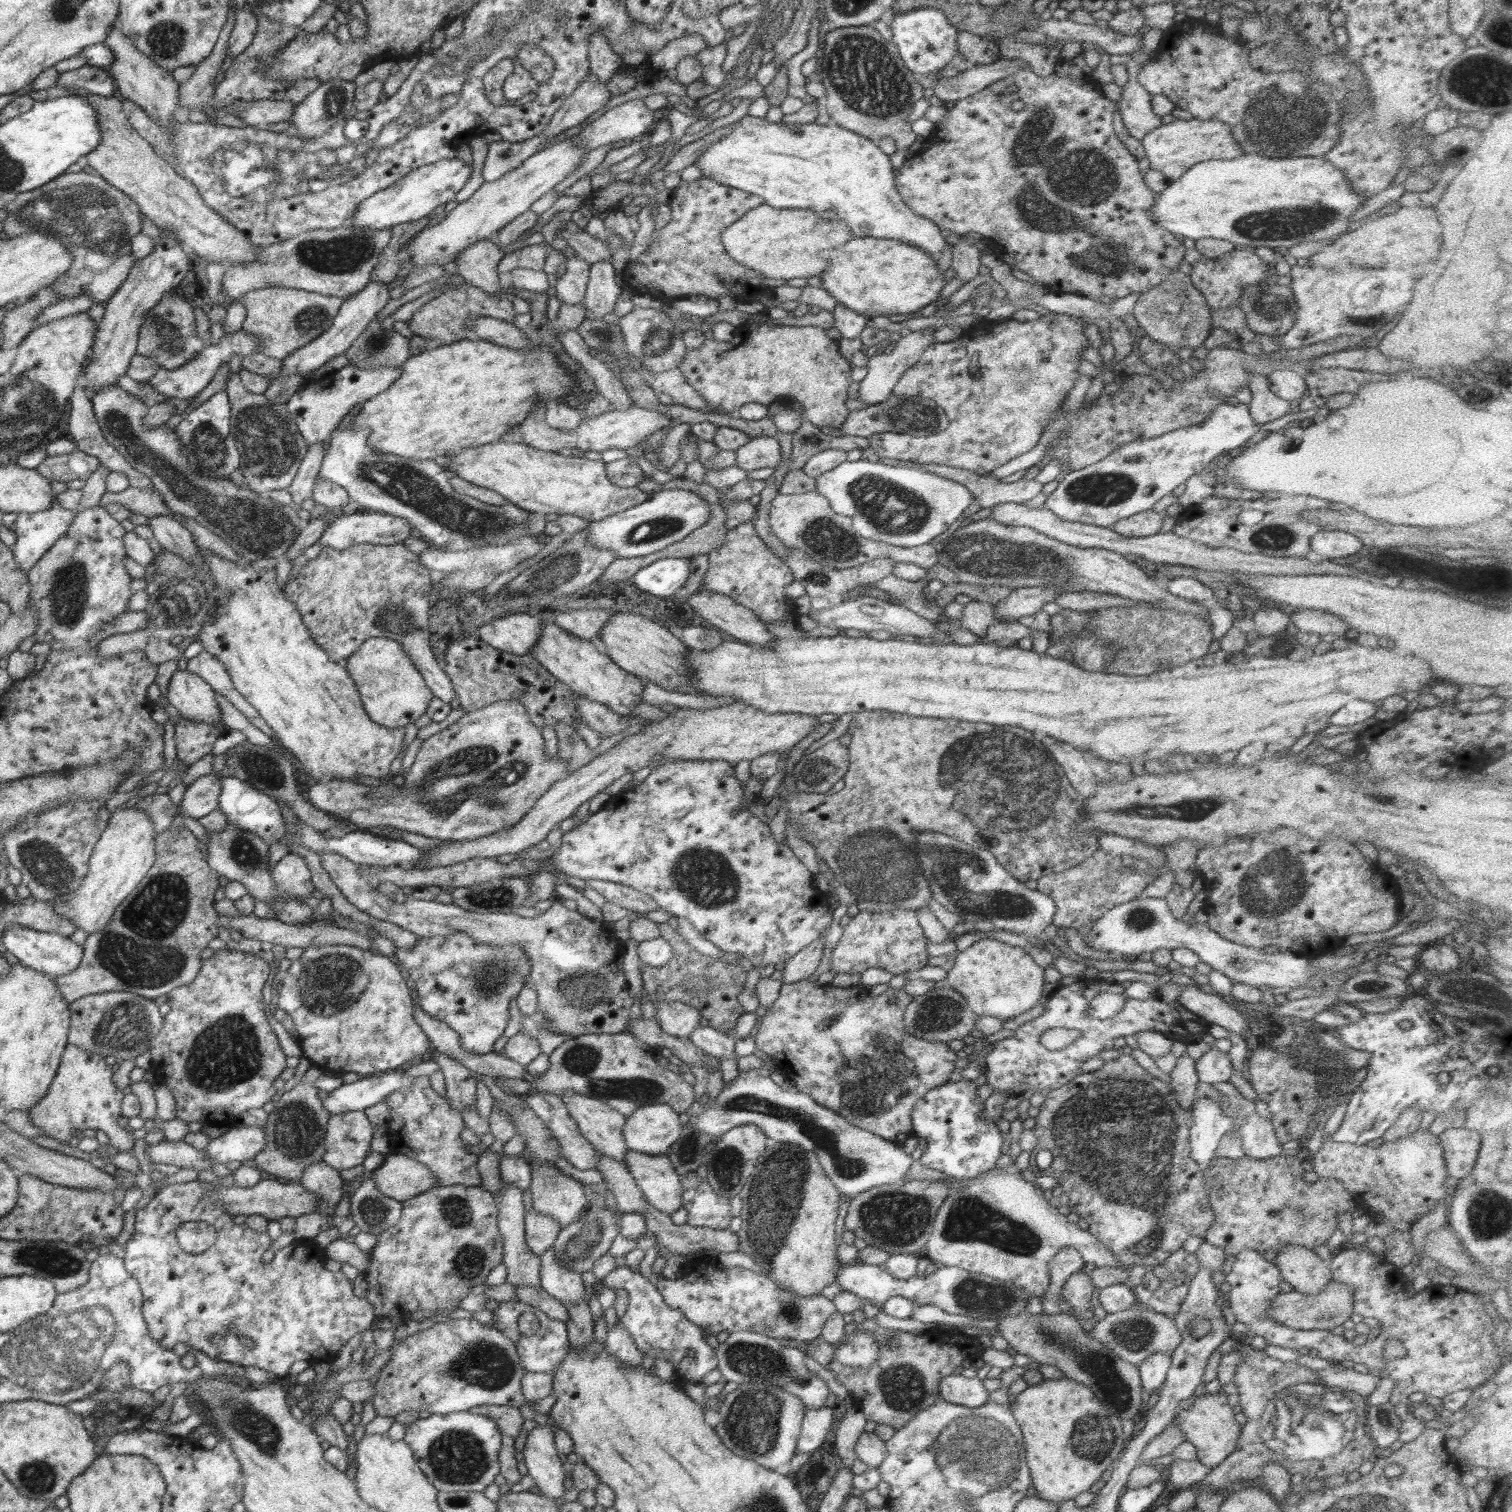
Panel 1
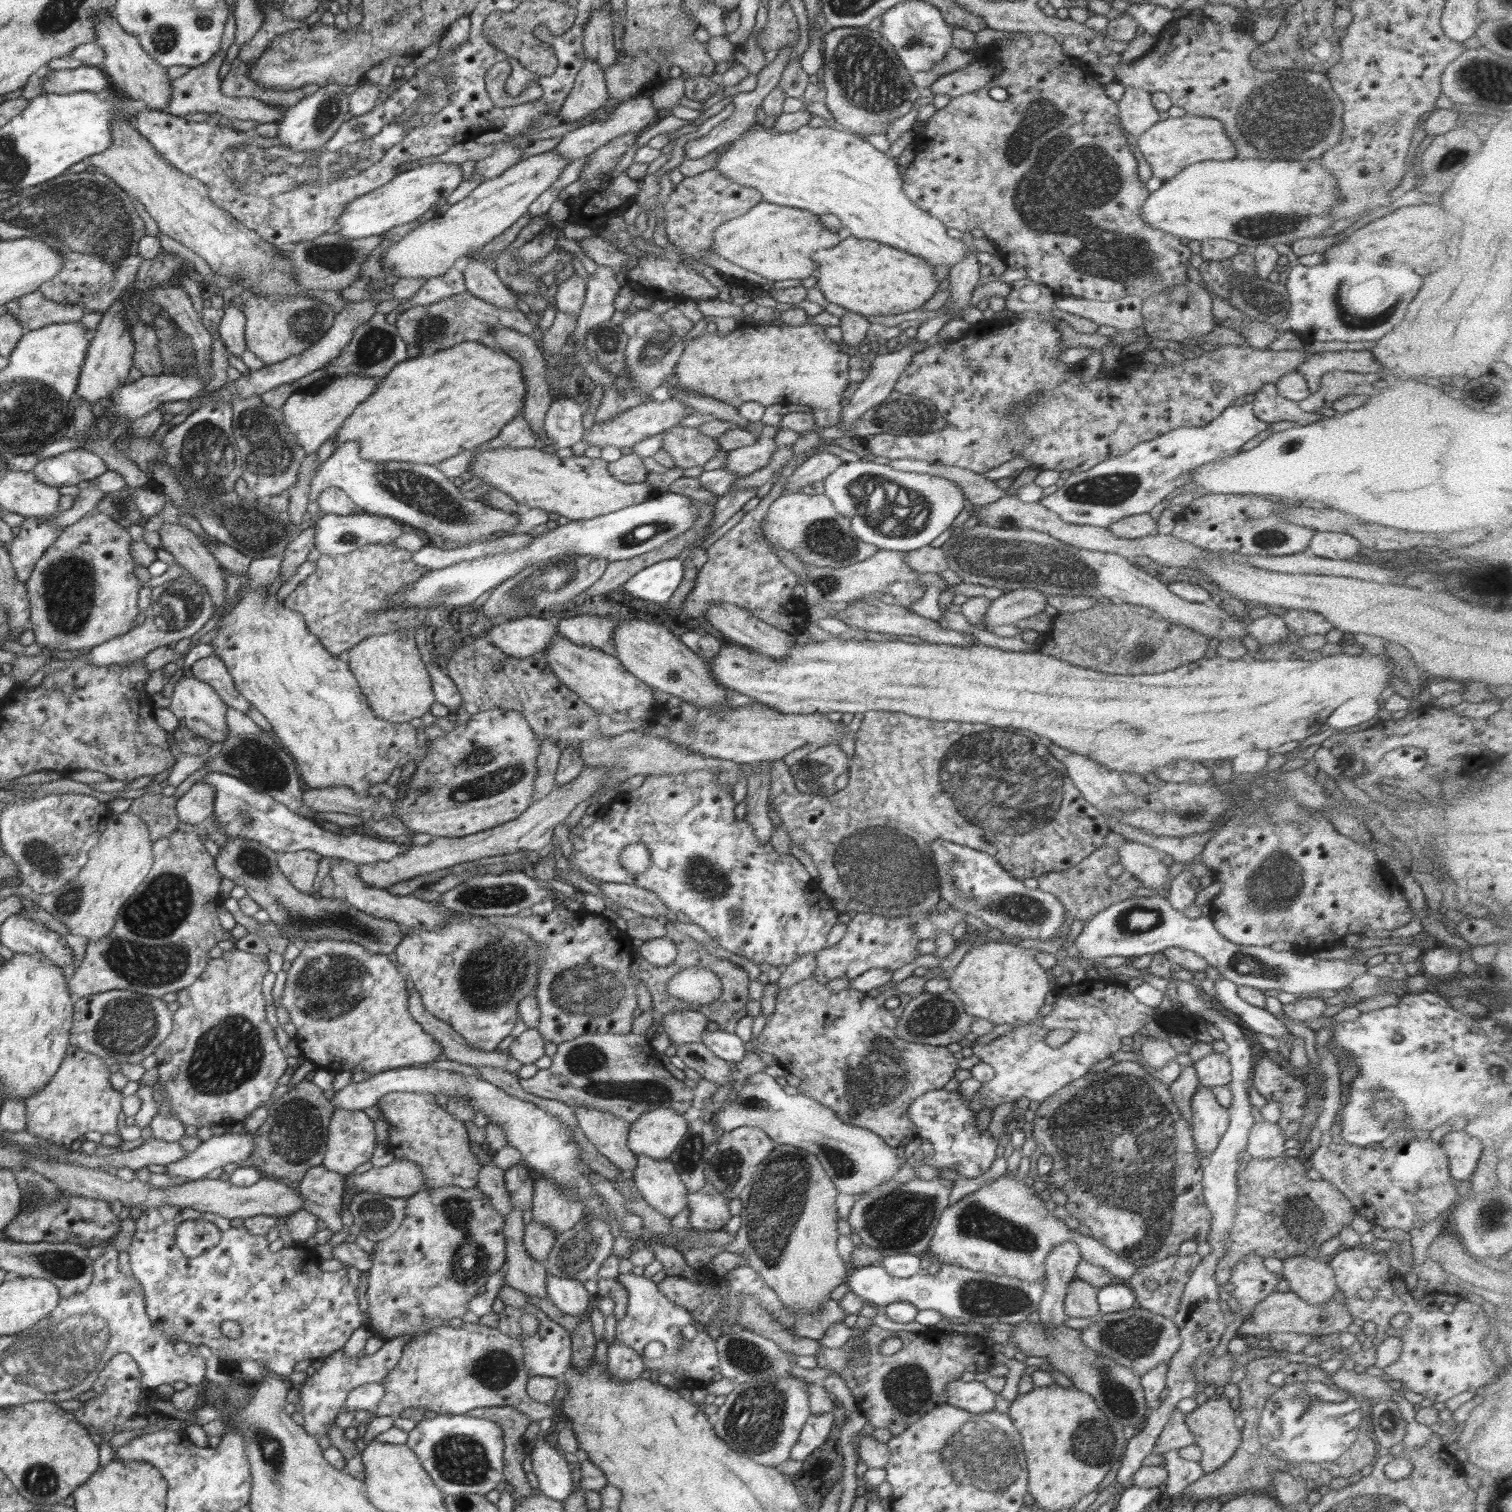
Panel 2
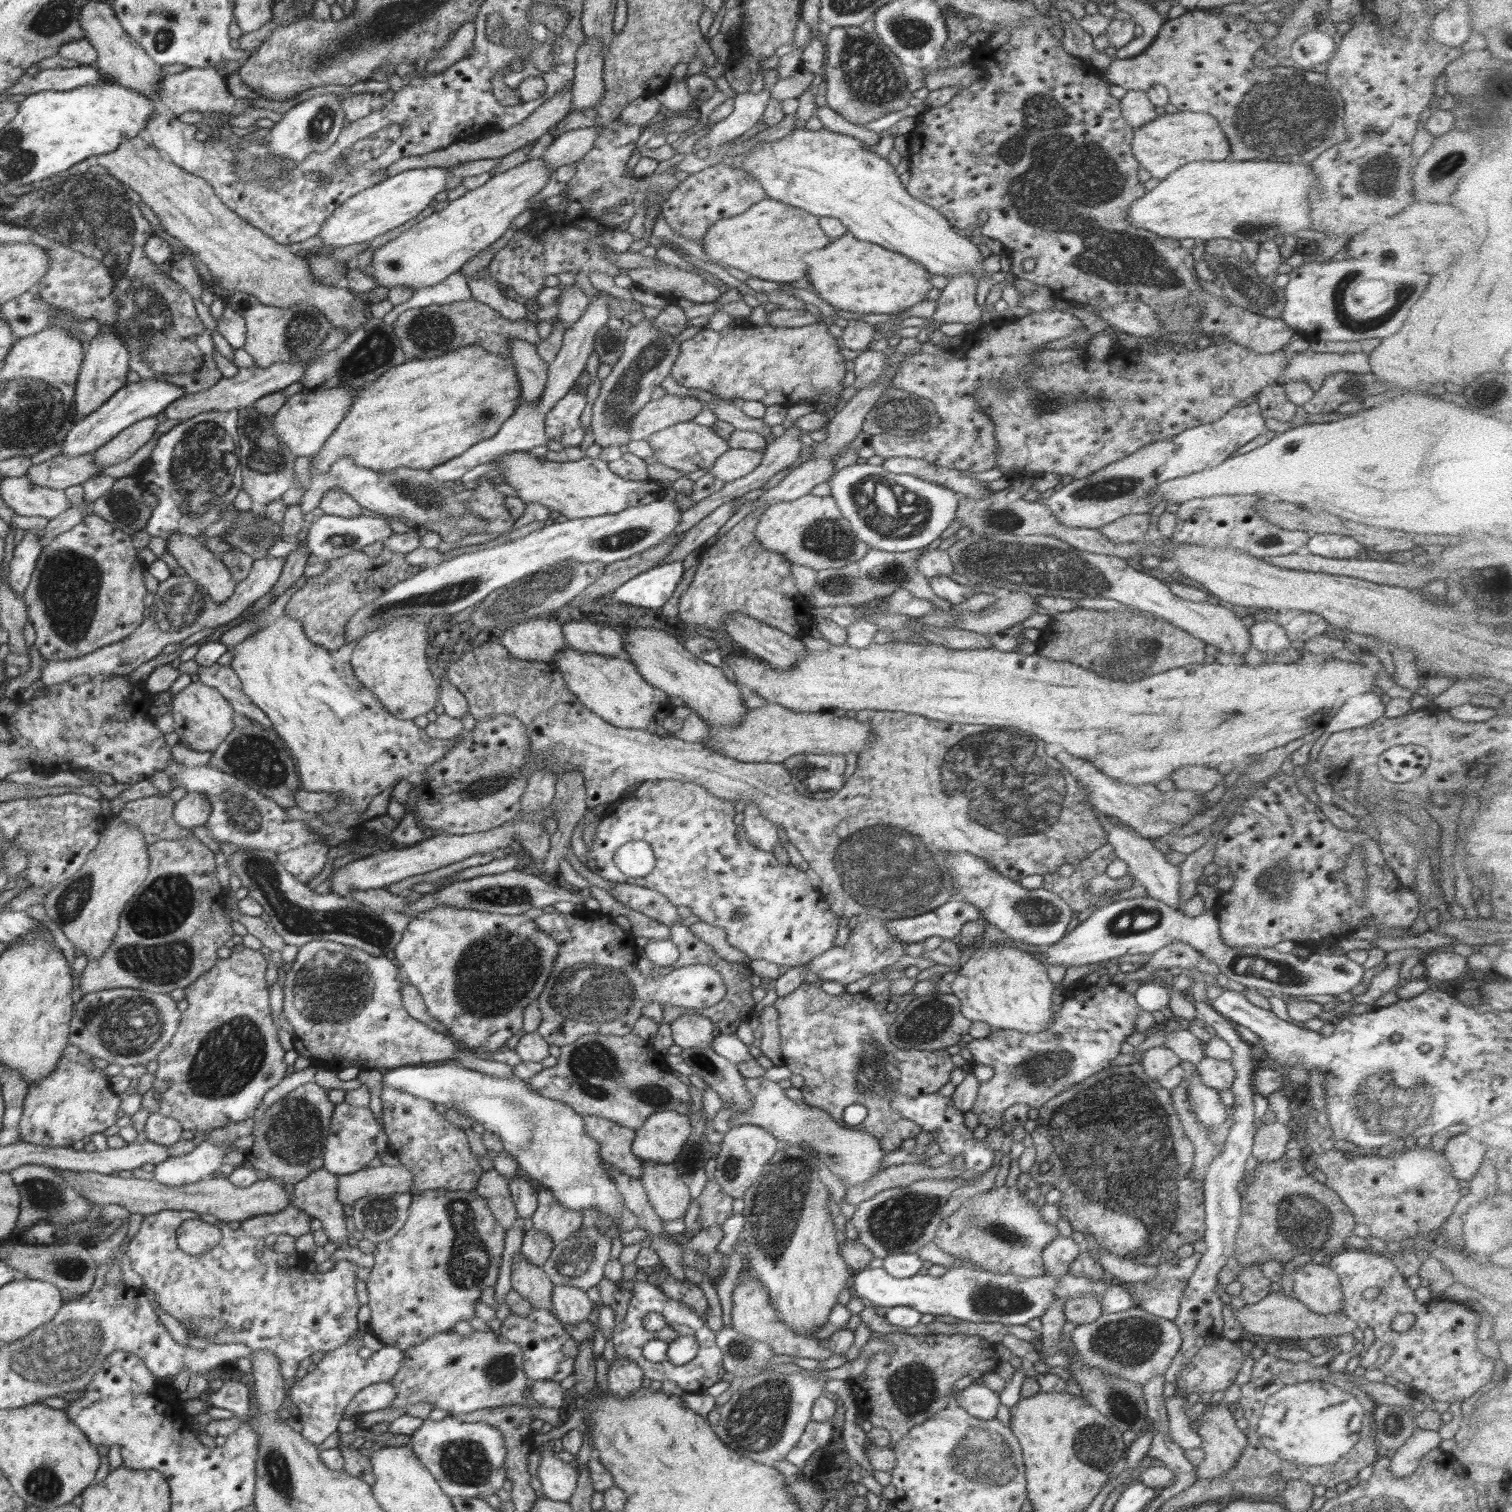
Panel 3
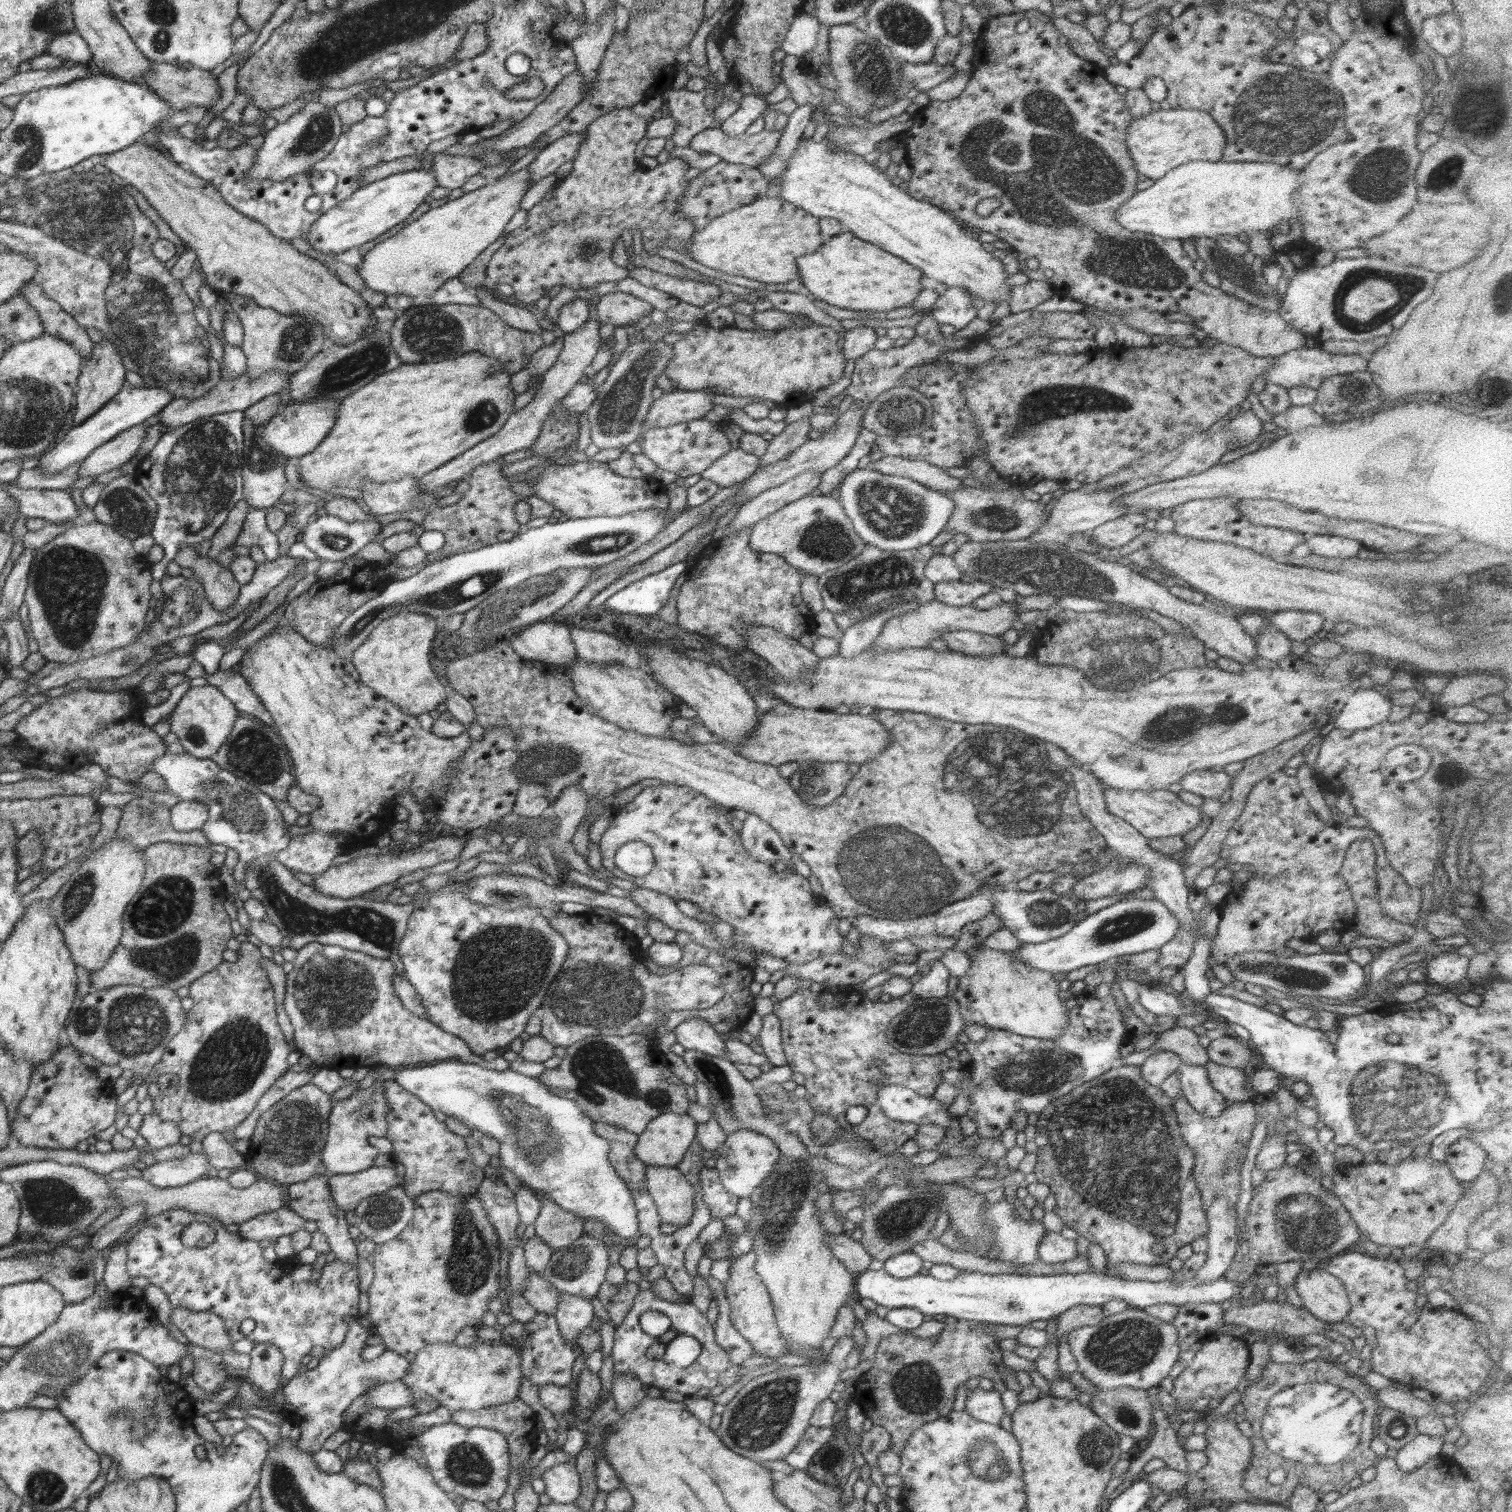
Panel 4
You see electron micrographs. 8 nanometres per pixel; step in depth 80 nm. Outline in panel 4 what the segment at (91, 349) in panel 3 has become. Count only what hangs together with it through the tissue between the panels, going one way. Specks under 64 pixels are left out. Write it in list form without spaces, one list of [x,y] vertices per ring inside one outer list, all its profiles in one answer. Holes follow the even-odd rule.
[[[103,339],[100,344],[94,343],[89,359],[82,364],[81,373],[78,377],[76,395],[76,413],[74,424],[80,424],[89,419],[92,414],[98,412],[105,404],[114,398],[120,389],[126,384],[124,368],[119,350],[108,340]]]

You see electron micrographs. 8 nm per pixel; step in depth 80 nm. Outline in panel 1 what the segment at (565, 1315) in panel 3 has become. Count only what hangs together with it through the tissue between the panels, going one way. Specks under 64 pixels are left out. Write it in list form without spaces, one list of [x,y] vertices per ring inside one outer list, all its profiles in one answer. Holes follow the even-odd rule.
[[[550,1247],[541,1254],[541,1287],[562,1306],[574,1306],[584,1302],[585,1286],[581,1275],[564,1268],[556,1258],[555,1250]]]

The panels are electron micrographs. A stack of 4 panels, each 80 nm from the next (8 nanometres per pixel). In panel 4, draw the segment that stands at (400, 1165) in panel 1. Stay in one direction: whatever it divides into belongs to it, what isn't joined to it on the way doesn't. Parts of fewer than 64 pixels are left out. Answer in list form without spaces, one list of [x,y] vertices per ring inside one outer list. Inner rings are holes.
[[[374,1165],[354,1174],[330,1174],[326,1180],[332,1200],[345,1213],[356,1210],[360,1200],[386,1193],[399,1183],[394,1168],[378,1168]]]

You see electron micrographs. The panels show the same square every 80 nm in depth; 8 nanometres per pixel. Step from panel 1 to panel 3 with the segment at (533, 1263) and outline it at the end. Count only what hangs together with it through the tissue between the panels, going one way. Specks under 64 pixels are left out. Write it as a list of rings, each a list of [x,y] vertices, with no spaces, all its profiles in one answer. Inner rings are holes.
[[[520,1250],[512,1258],[511,1280],[512,1289],[533,1308],[552,1312],[553,1283],[542,1268],[532,1264]]]

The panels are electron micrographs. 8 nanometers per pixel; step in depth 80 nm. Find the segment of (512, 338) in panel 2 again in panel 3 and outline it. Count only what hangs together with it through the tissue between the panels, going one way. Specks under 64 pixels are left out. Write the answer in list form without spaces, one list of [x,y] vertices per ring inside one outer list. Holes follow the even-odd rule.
[[[512,340],[511,362],[520,386],[520,402],[536,402],[543,393],[547,383],[547,365],[537,355],[536,347],[524,340]]]

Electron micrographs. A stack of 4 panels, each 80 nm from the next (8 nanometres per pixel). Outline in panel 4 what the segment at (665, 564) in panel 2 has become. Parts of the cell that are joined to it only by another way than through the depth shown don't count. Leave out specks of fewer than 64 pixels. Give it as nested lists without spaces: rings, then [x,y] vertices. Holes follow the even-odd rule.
[[[680,561],[660,572],[643,576],[607,598],[607,609],[619,615],[654,617],[668,602],[672,586],[686,570],[686,561]]]

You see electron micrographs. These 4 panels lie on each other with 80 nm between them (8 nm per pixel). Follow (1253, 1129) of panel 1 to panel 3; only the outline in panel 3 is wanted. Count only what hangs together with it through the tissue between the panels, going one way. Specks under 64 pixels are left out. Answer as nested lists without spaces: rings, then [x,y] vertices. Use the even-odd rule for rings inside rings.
[[[1275,1121],[1255,1129],[1252,1156],[1260,1163],[1276,1162],[1285,1157],[1286,1143],[1295,1134],[1287,1125]]]

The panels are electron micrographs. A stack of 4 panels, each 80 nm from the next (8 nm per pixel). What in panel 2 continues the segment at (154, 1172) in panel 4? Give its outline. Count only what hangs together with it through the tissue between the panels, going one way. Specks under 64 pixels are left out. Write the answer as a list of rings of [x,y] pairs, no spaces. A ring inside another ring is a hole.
[[[248,1132],[228,1133],[201,1141],[196,1150],[189,1152],[180,1161],[166,1165],[164,1175],[181,1178],[186,1182],[206,1179],[211,1170],[227,1164],[248,1164],[252,1151],[256,1149],[255,1138]]]

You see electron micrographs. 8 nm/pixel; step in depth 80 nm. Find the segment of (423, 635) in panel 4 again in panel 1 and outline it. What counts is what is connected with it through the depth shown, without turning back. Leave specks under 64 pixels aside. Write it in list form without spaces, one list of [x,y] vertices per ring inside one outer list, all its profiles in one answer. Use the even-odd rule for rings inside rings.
[[[367,638],[347,658],[346,671],[356,683],[364,711],[372,722],[386,729],[402,729],[425,714],[434,698],[403,646],[391,638]]]

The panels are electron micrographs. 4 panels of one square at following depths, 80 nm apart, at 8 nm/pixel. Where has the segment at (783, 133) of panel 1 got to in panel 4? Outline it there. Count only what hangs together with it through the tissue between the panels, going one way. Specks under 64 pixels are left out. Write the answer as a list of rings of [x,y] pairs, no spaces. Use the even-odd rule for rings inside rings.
[[[800,137],[796,150],[785,163],[786,168],[779,178],[779,198],[806,210],[818,219],[838,220],[844,230],[862,241],[884,248],[890,254],[920,269],[924,277],[942,282],[948,287],[962,287],[972,298],[979,296],[987,303],[994,302],[996,306],[1009,301],[1012,287],[1006,285],[1006,280],[1010,274],[1006,273],[1002,261],[994,259],[992,253],[986,252],[979,240],[974,240],[946,211],[912,198],[912,195],[907,195],[905,187],[894,186],[876,161],[869,161],[852,151],[835,151],[828,137],[820,138],[820,141],[812,140],[812,137]]]

